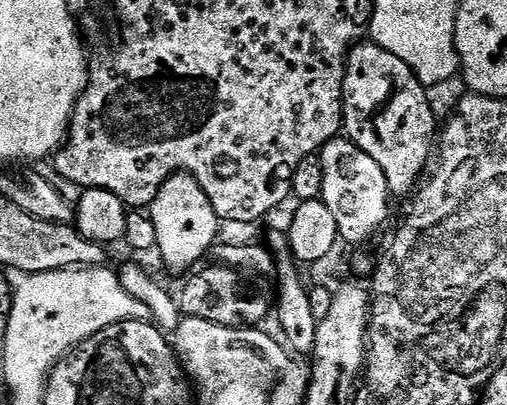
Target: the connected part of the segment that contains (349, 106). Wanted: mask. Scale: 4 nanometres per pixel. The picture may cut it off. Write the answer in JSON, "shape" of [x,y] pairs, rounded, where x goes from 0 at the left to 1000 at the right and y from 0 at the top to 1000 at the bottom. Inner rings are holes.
{"shape":[[[708,104],[684,131],[684,160],[677,175],[677,326],[682,343],[720,370],[720,380],[751,410],[751,430],[759,430],[759,449],[779,489],[809,486],[821,472],[828,452],[826,432],[844,422],[842,393],[854,385],[862,306],[858,316],[858,277],[850,269],[842,227],[844,220],[821,193],[811,165],[791,153],[783,133],[767,133],[767,123],[750,109]]]}

